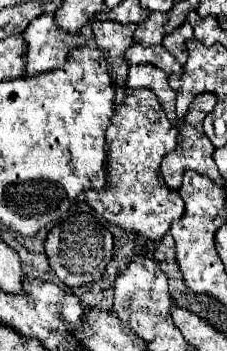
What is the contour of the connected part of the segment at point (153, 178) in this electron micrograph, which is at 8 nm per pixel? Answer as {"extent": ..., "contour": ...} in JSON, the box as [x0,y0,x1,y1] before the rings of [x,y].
{"extent":[86,89,185,241],"contour":[[[135,89],[133,93],[127,93],[121,107],[111,117],[111,127],[107,129],[107,185],[103,191],[87,191],[86,202],[109,223],[119,225],[125,231],[145,235],[151,241],[161,241],[171,223],[183,217],[185,207],[179,191],[169,189],[159,171],[163,157],[177,147],[177,133],[177,127],[167,121],[157,95],[151,89]]]}

